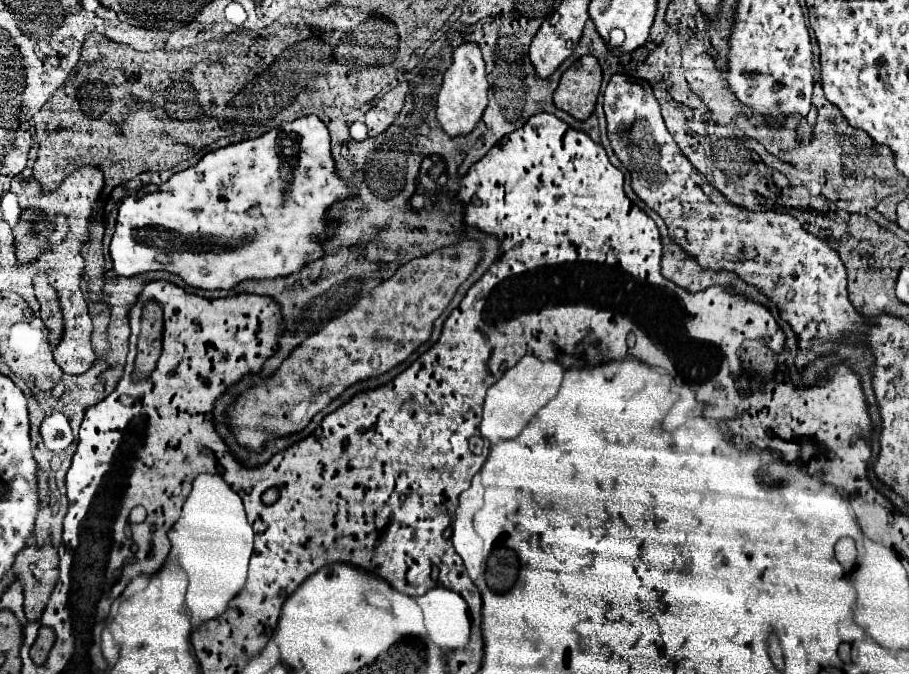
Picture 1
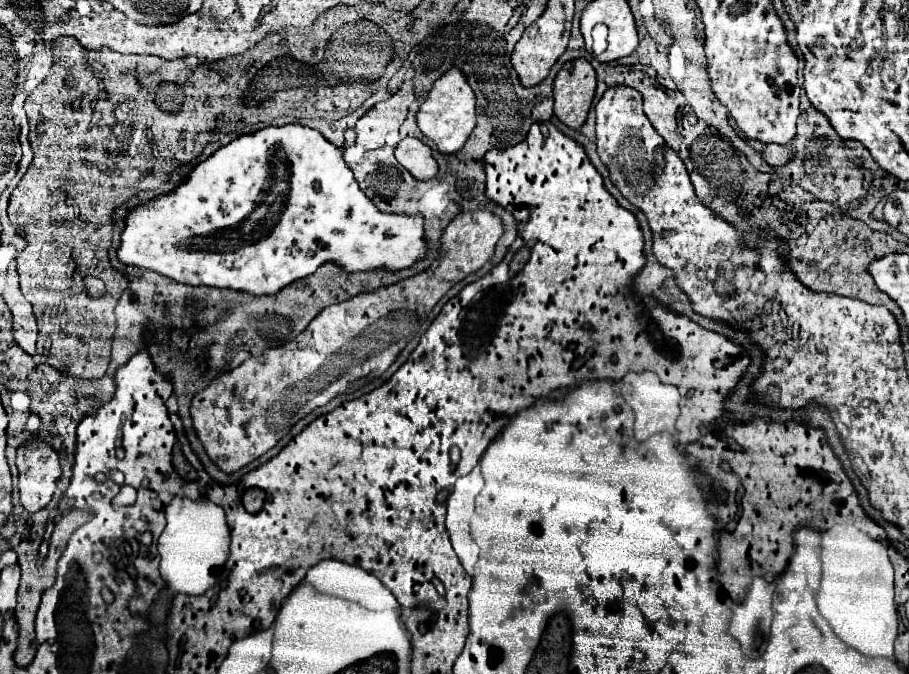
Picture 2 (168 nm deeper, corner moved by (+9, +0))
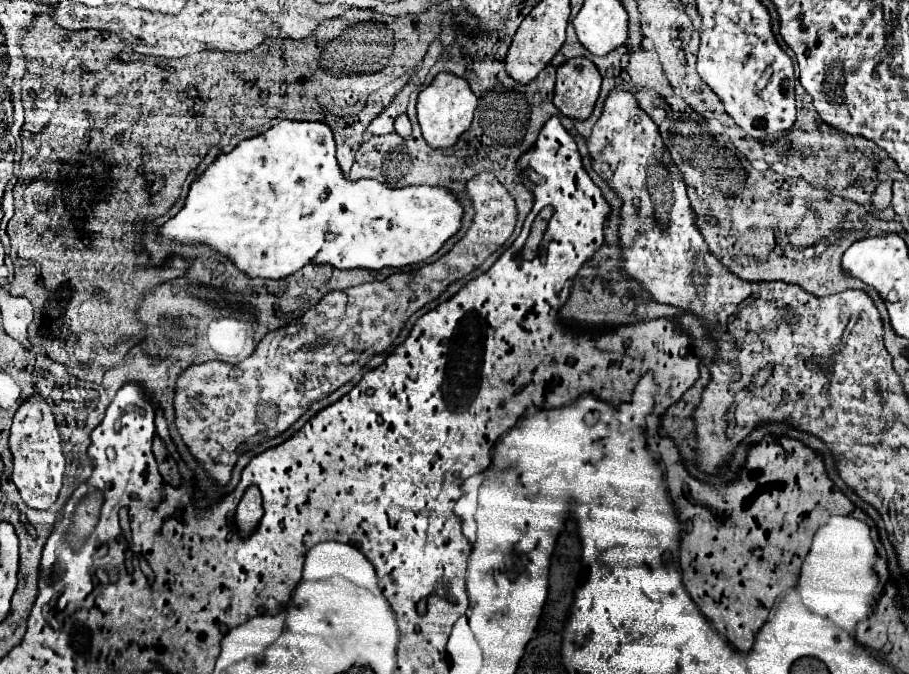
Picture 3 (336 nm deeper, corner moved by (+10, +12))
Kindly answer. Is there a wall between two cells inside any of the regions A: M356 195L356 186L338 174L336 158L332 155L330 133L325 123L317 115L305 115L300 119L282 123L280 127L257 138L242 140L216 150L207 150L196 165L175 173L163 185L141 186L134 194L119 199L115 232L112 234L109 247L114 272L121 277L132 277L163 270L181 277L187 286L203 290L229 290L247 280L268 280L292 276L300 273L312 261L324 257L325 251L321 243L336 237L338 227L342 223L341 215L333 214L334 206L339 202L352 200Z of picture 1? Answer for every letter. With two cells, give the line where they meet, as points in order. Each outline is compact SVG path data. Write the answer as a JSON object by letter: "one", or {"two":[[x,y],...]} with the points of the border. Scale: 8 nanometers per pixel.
{"A":"one"}

